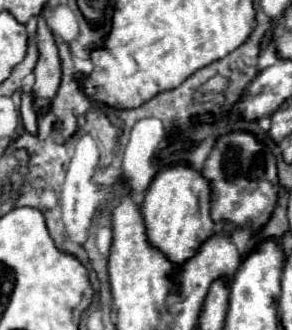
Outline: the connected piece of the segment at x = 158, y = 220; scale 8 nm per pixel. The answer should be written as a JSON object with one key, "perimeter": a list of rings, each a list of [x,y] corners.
{"perimeter":[[[175,164],[159,170],[151,180],[145,200],[143,218],[147,226],[147,240],[159,248],[175,266],[183,264],[195,254],[195,248],[215,230],[215,222],[209,214],[209,180],[187,164]]]}

